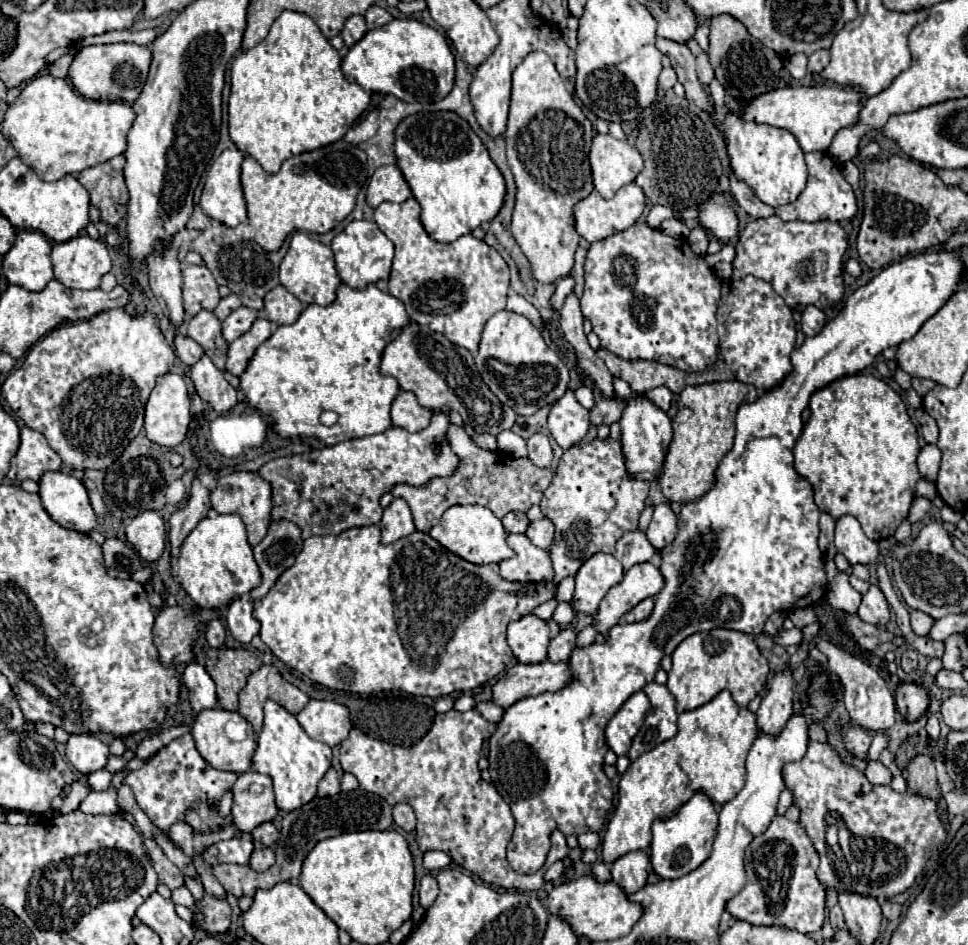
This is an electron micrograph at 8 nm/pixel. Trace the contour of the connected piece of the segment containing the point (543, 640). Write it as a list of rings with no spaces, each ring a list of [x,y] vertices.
[[[523,616],[507,626],[507,644],[523,664],[539,664],[547,658],[549,626],[537,616]]]

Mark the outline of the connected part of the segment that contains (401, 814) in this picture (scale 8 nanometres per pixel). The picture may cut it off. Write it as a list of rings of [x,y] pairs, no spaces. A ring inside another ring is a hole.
[[[397,804],[393,808],[393,822],[403,828],[405,832],[413,832],[415,830],[415,814],[413,808],[409,804]]]

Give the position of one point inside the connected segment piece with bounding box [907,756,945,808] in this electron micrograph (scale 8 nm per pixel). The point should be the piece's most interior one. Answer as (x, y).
(921, 780)

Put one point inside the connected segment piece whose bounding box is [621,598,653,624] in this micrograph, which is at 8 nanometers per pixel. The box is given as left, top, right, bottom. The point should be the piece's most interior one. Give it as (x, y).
(642, 611)

